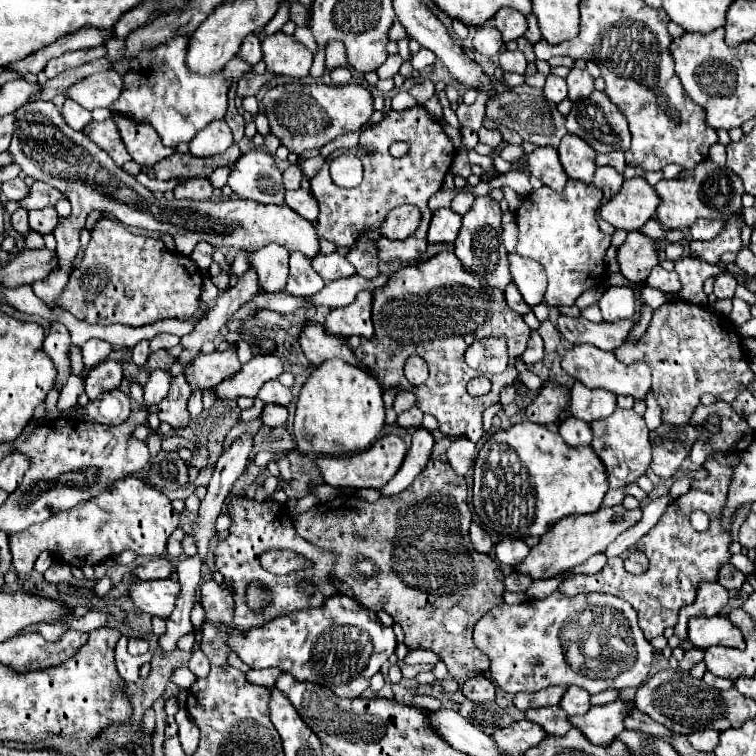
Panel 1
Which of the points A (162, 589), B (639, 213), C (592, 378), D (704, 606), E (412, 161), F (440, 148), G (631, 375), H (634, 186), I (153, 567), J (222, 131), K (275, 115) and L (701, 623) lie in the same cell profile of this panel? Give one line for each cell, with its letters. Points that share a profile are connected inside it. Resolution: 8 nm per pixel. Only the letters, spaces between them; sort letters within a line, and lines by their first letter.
A
B H
C G
D
E F
I
J
K
L

